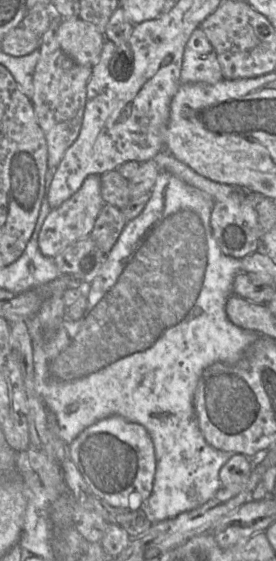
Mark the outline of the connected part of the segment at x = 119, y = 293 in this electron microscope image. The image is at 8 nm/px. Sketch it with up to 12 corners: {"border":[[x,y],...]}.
{"border":[[161,172],[76,321],[25,322],[68,445],[112,415],[154,446],[153,523],[236,453],[205,441],[206,367],[258,338],[214,200]]}

